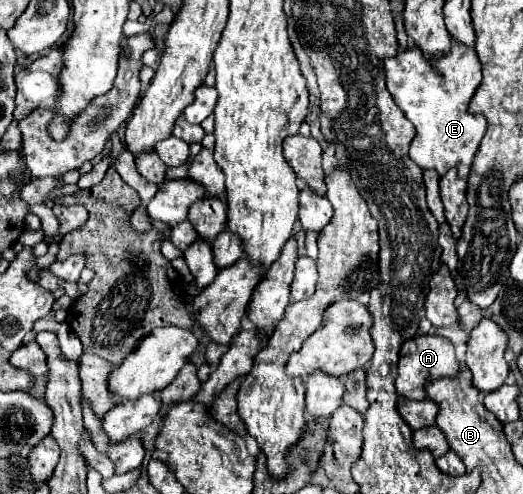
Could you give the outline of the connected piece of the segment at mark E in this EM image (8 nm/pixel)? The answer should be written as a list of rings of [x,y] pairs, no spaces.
[[[454,43],[446,57],[426,61],[422,51],[414,47],[386,59],[384,71],[388,91],[416,127],[416,137],[410,143],[410,159],[414,159],[420,169],[434,169],[438,175],[444,175],[448,169],[456,167],[458,177],[466,179],[478,151],[478,143],[486,131],[484,115],[468,113],[474,91],[482,83],[482,65],[476,51]]]

